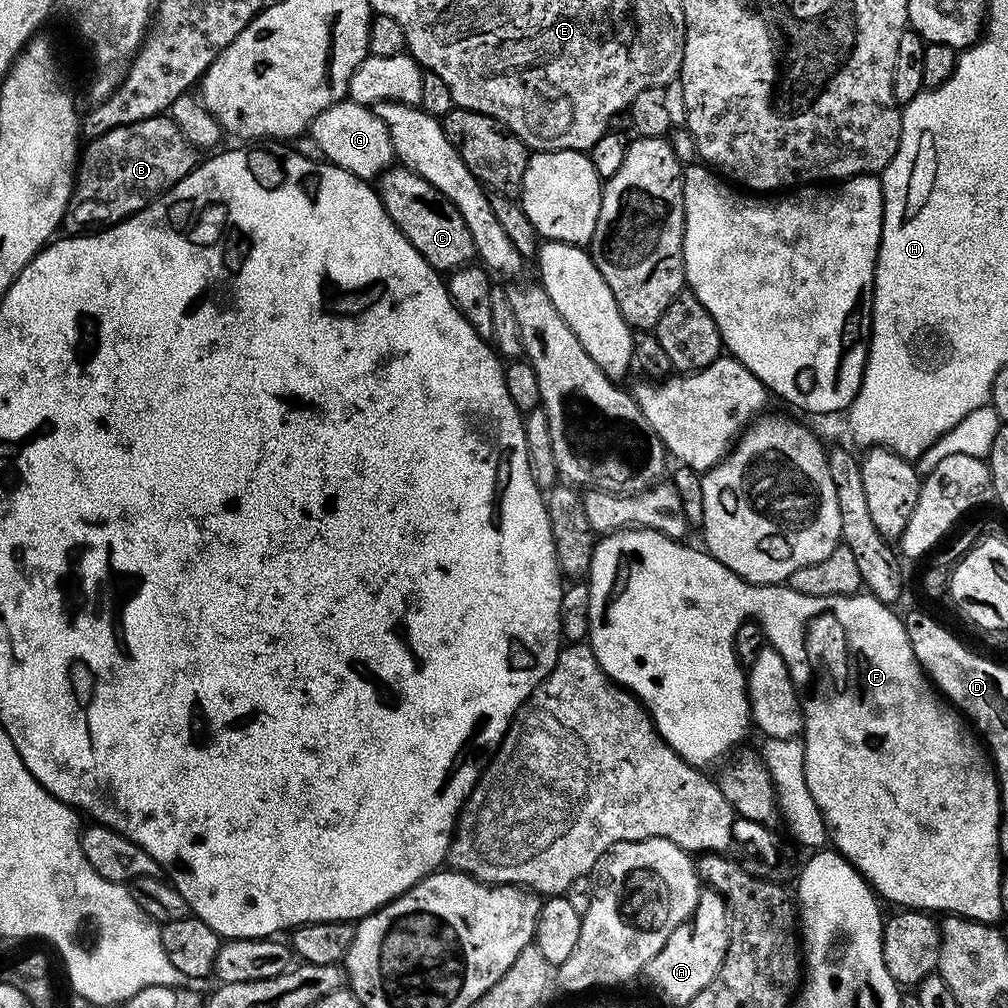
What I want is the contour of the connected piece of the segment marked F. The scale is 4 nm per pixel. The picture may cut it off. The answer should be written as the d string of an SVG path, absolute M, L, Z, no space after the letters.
M621 528L618 532L610 532L597 539L586 577L590 594L590 630L587 643L605 674L620 687L628 689L647 708L649 716L660 731L660 737L682 759L697 766L708 766L704 764L712 763L715 765L723 761L743 741L740 739L747 734L748 728L750 729L748 682L745 669L736 656L735 635L744 621L756 621L764 631L765 641L771 648L778 650L778 654L782 654L790 670L790 678L796 683L796 690L800 694L800 705L804 711L802 740L806 745L810 794L823 810L824 821L835 851L845 856L860 871L881 901L889 900L890 903L896 904L892 906L899 906L904 910L955 914L968 920L995 925L996 919L1006 912L1002 906L1000 889L1000 782L996 779L996 770L989 753L978 739L977 733L966 726L961 713L935 687L930 686L929 681L922 675L920 663L914 658L914 650L910 650L910 638L906 638L903 619L899 615L896 617L889 605L883 604L871 594L811 596L788 587L787 583L752 584L734 574L734 570L730 570L722 562L718 562L718 558L714 558L711 552L700 548L691 548L688 542L671 540L666 538L666 534L649 528Z

